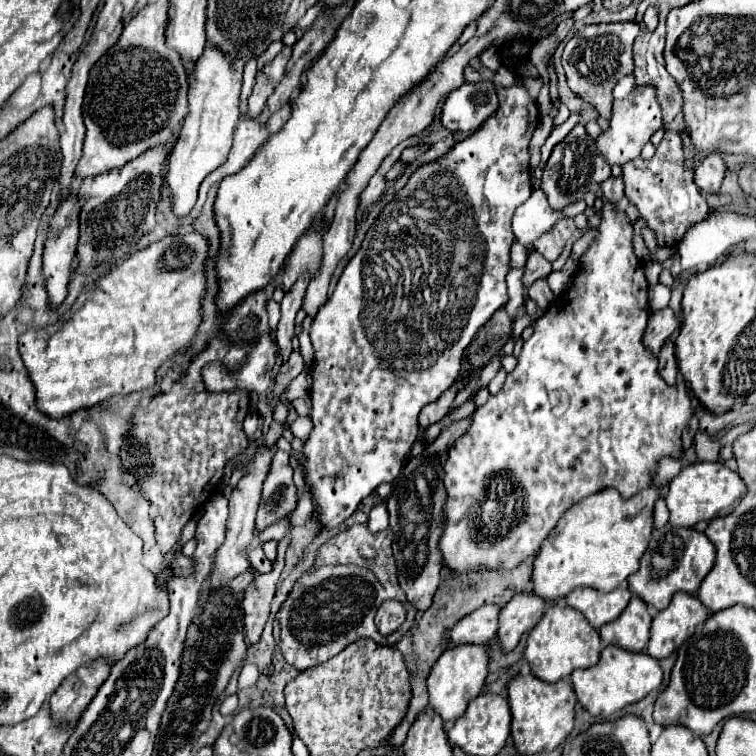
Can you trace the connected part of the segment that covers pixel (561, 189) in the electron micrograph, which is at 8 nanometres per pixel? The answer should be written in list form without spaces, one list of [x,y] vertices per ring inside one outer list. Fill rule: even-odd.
[[[577,124],[551,152],[549,162],[545,164],[543,170],[543,178],[541,178],[541,188],[547,194],[547,200],[553,208],[559,206],[567,206],[571,202],[575,202],[577,198],[583,198],[585,192],[589,190],[589,184],[597,184],[603,182],[611,176],[611,168],[609,164],[605,164],[605,160],[601,160],[601,154],[595,148],[595,140],[587,134],[583,124]]]

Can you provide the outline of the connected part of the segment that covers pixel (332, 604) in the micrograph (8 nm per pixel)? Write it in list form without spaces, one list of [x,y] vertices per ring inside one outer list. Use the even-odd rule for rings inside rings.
[[[385,528],[381,532],[369,532],[369,542],[375,556],[365,558],[365,564],[337,564],[313,568],[295,582],[293,590],[277,612],[277,646],[281,648],[285,662],[293,668],[303,670],[309,666],[323,664],[325,660],[339,654],[347,644],[359,638],[373,638],[377,640],[377,644],[389,646],[397,644],[401,636],[413,626],[417,610],[407,602],[405,592],[397,582],[397,566],[391,552],[393,530]],[[387,598],[401,600],[401,604],[405,604],[409,612],[409,618],[397,632],[381,636],[375,628],[373,616],[381,602]]]

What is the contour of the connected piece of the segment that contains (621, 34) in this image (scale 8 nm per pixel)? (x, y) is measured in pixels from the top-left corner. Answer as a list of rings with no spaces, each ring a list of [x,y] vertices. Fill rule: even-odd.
[[[617,22],[617,24],[589,24],[581,26],[577,34],[567,42],[563,50],[563,68],[567,76],[569,90],[581,100],[591,104],[599,116],[611,118],[613,86],[633,72],[631,46],[639,34],[637,22]]]

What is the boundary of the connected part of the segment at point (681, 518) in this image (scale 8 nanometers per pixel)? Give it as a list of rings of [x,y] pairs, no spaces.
[[[693,462],[683,468],[679,476],[675,476],[665,494],[665,502],[669,508],[669,524],[673,526],[695,526],[701,520],[713,520],[717,516],[727,516],[745,496],[747,488],[741,476],[729,470],[723,462]]]

